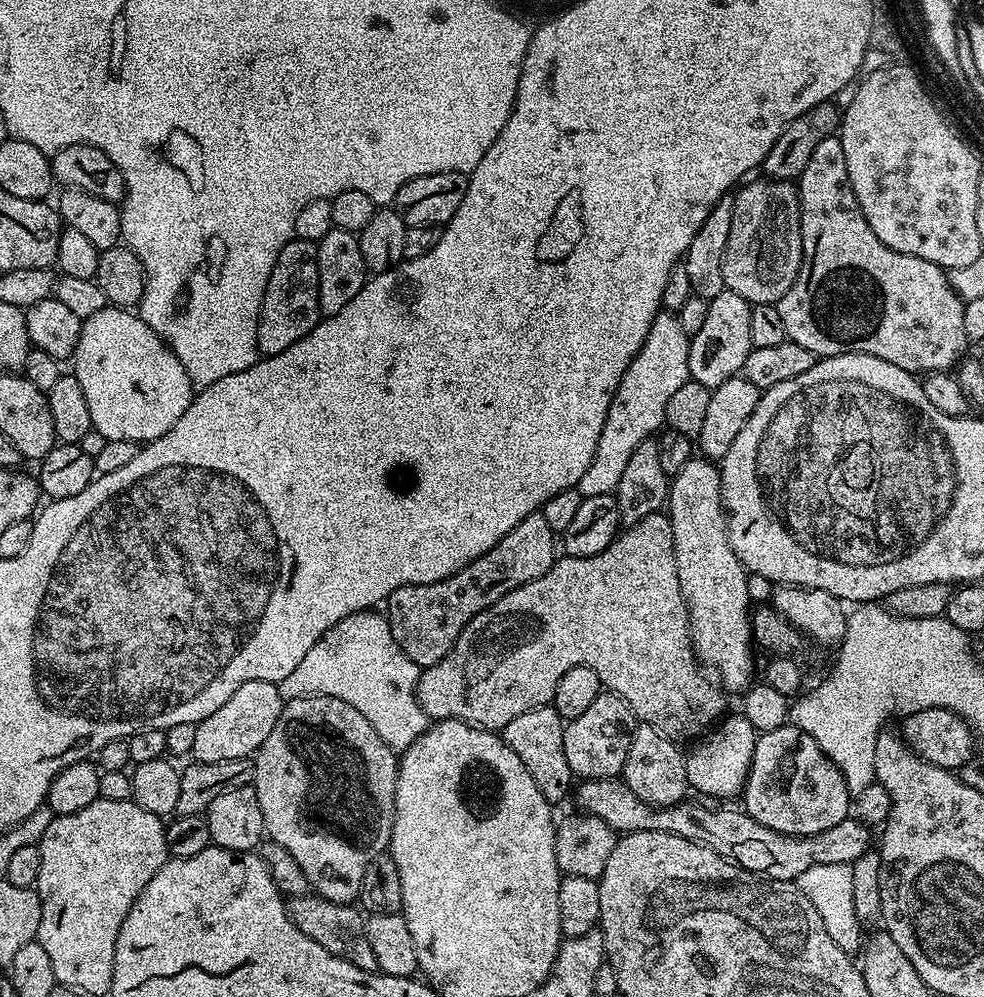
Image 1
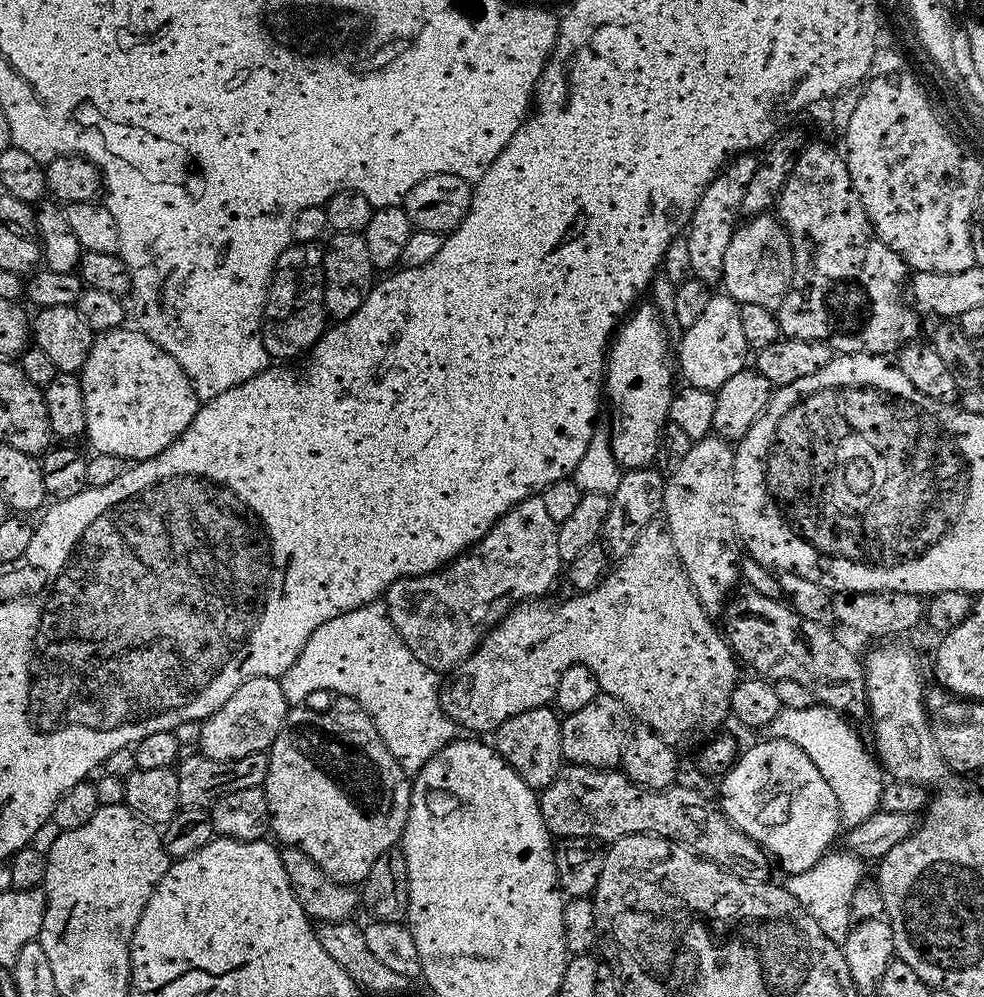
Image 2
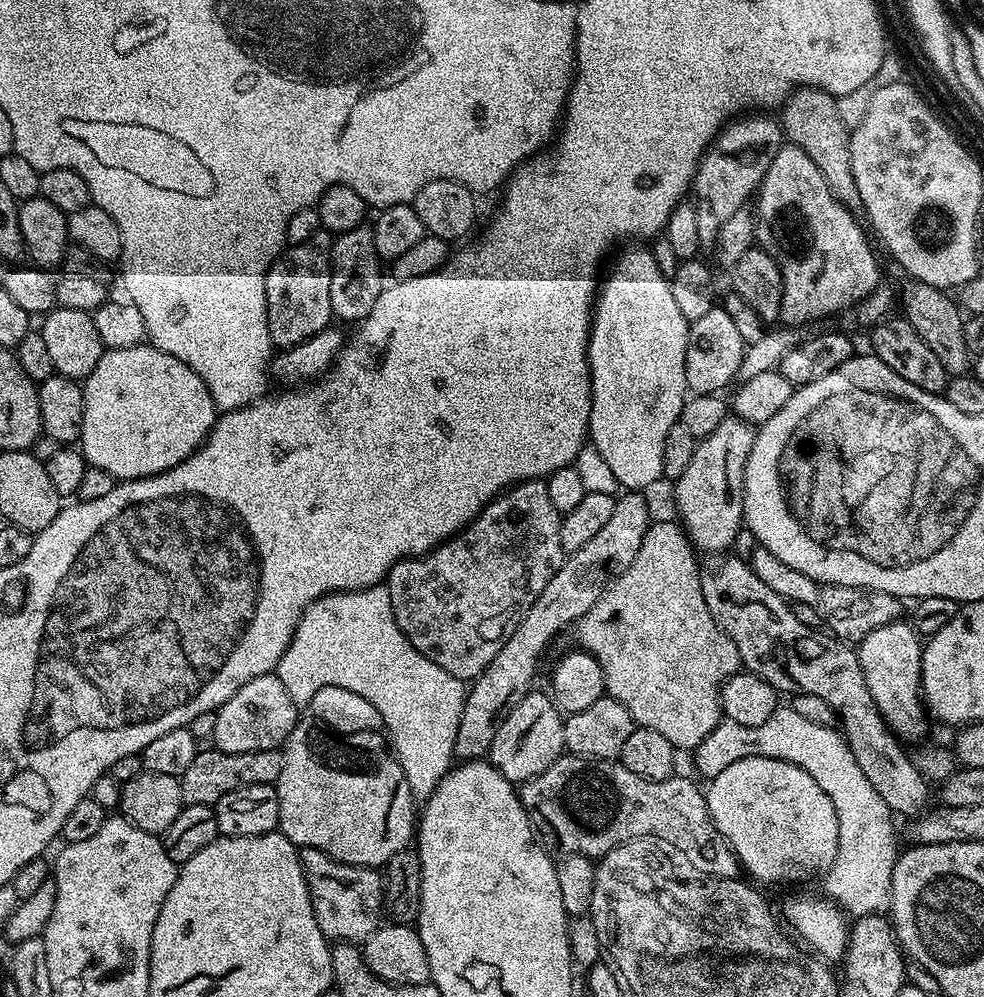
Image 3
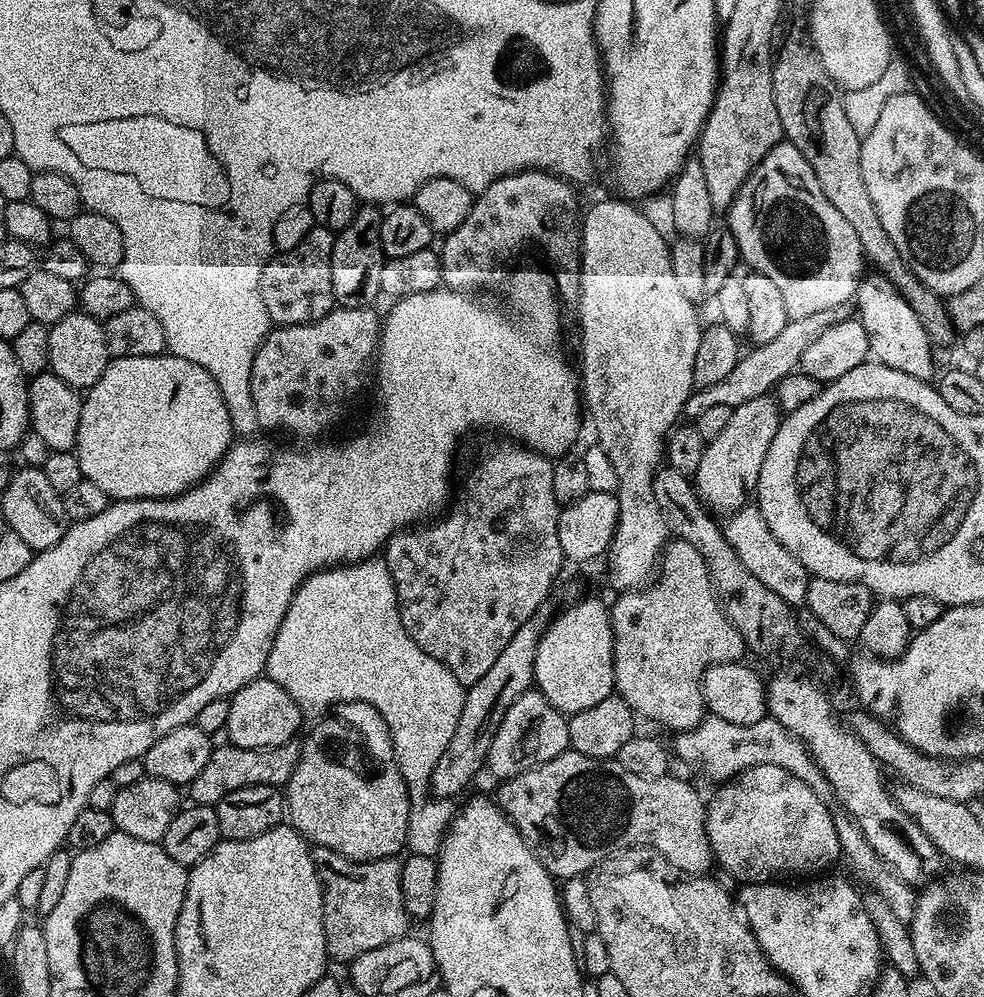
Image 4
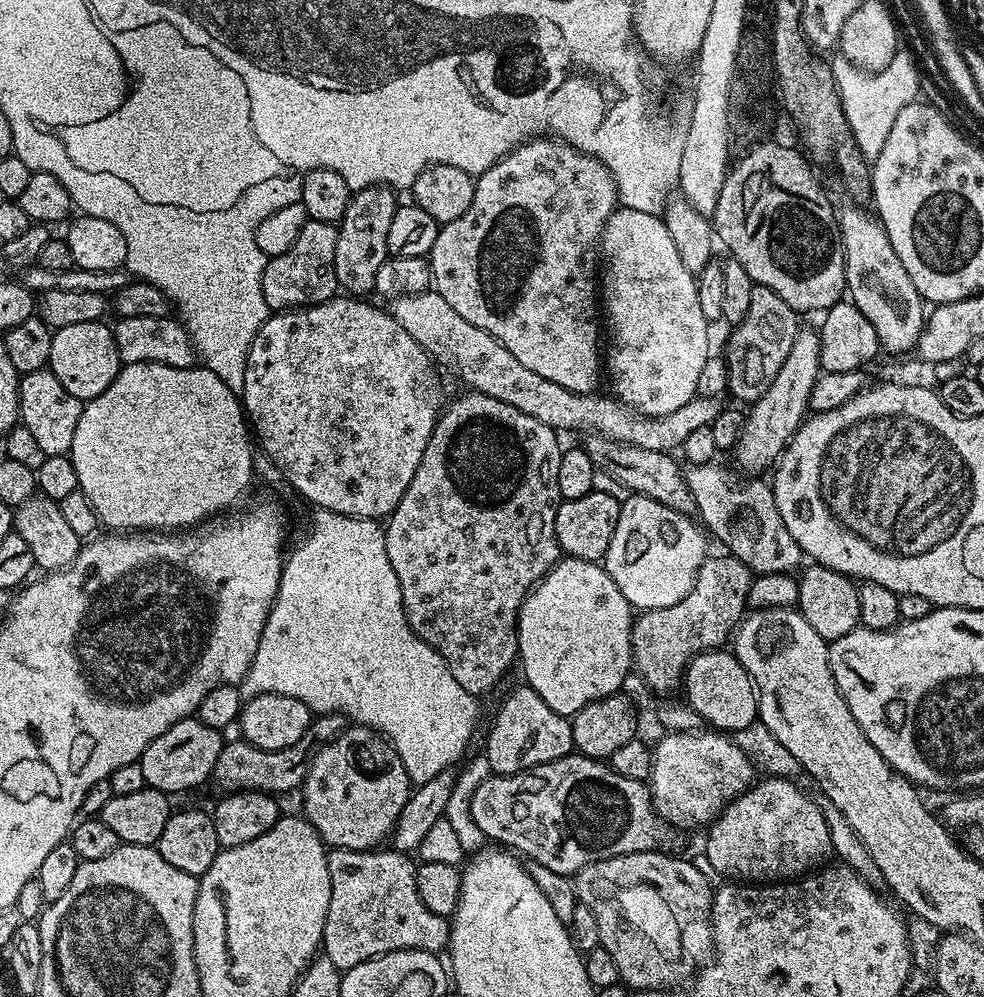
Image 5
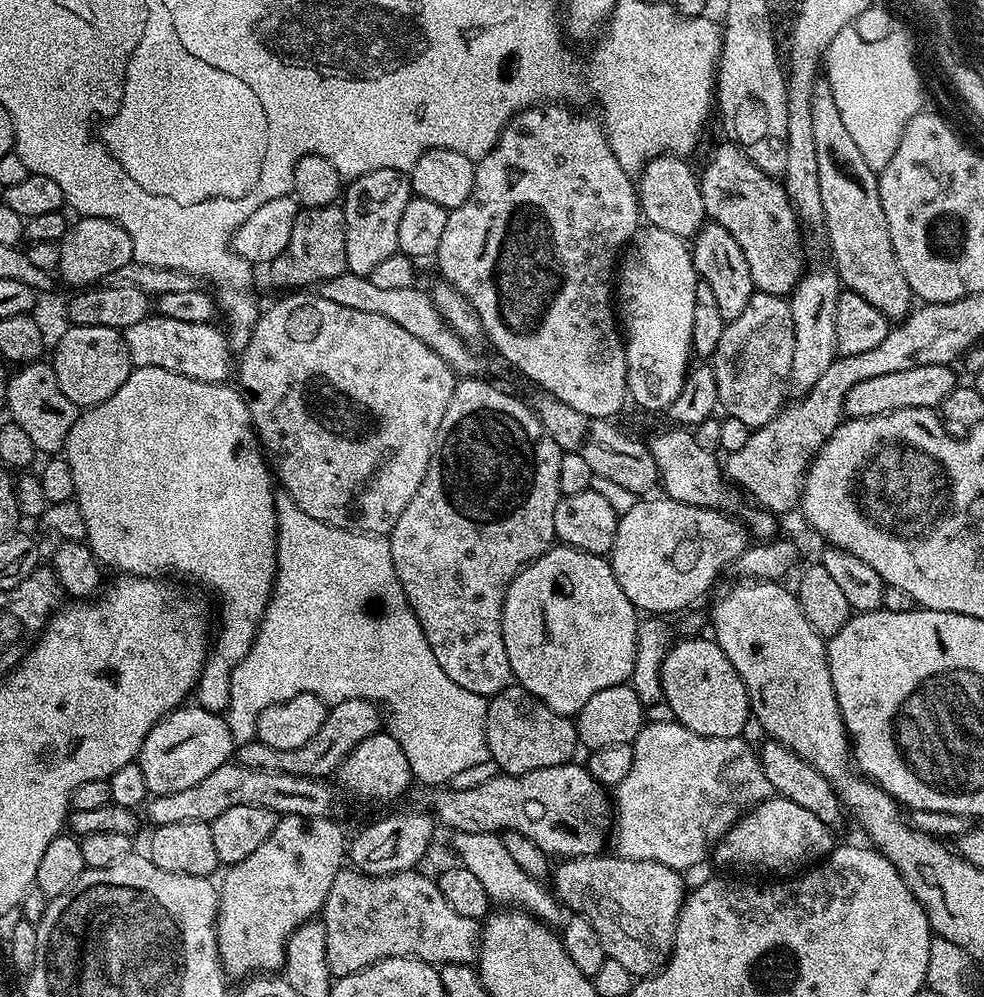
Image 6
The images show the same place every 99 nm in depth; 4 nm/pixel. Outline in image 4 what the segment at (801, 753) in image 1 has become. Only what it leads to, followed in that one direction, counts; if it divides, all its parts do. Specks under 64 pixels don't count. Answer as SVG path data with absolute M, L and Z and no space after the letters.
M754 766L753 768L747 768L739 776L721 783L717 788L720 789L717 790L716 797L713 800L709 799L706 804L706 815L704 817L704 821L706 822L706 838L712 847L713 861L719 867L721 864L734 879L740 880L739 882L743 882L744 884L766 884L779 881L781 878L804 878L809 874L823 873L825 870L828 870L823 870L823 868L828 868L836 859L838 861L841 859L840 839L838 838L833 809L830 810L824 805L824 800L820 797L821 793L817 789L809 786L806 780L798 778L786 770L782 770L782 766Z

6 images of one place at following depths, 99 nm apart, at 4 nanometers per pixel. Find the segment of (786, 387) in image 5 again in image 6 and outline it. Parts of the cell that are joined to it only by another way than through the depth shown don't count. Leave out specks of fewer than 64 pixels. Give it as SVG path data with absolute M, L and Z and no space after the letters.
M832 266L827 268L809 267L804 276L790 293L790 303L794 314L794 362L788 375L791 387L803 394L826 374L838 355L834 338L834 318L838 314L838 298L842 291L839 274Z

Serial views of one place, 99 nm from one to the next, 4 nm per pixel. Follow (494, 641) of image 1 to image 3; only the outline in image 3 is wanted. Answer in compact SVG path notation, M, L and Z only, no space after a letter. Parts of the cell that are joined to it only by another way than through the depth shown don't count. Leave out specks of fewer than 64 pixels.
M675 519L672 520L660 520L657 524L656 521L649 523L648 533L642 538L642 546L638 550L634 562L630 562L626 571L609 583L604 596L598 598L598 602L594 602L594 606L590 606L590 610L586 610L586 614L581 620L576 621L574 633L576 632L576 640L580 643L577 645L583 651L591 654L602 666L607 695L613 696L618 702L622 702L622 706L626 706L626 710L630 710L633 721L639 727L658 730L658 734L664 735L678 750L684 750L684 748L695 750L702 742L702 738L706 738L706 734L710 734L710 730L714 730L714 726L720 724L722 719L720 691L733 674L741 671L742 665L738 654L738 646L734 646L734 642L730 642L730 638L721 630L718 622L714 622L714 618L706 606L706 598L702 594L702 586L700 585L700 564L698 559L696 560L697 553L694 551L694 545L688 539L683 527Z

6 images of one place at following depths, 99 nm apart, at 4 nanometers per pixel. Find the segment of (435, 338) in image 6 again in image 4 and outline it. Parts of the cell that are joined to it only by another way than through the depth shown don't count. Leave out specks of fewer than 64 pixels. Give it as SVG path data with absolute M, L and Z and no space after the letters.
M839 304L803 318L790 318L785 329L777 337L772 338L770 342L751 347L749 353L743 353L734 370L730 370L730 374L726 374L722 382L714 382L714 386L696 388L684 404L683 415L695 418L698 414L710 410L710 406L730 406L733 409L742 406L742 402L750 402L750 398L769 395L776 385L782 382L782 378L799 369L802 352L815 341L818 334L822 334L827 327L847 319L850 314L848 310L847 305Z

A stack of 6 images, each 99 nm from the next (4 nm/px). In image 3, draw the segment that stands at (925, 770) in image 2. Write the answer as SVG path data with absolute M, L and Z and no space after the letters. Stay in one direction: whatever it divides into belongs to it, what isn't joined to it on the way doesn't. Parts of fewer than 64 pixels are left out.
M903 619L878 626L878 630L870 630L858 642L856 657L860 659L866 686L870 686L870 698L874 698L889 732L904 742L922 739L928 732L929 717L920 686L924 649L916 629Z

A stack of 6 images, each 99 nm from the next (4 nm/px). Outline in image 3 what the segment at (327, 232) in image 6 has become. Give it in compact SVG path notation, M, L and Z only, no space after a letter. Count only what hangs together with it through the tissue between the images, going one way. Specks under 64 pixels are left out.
M321 230L301 244L285 247L264 276L268 333L276 350L293 348L333 323L330 306L330 262L333 237Z

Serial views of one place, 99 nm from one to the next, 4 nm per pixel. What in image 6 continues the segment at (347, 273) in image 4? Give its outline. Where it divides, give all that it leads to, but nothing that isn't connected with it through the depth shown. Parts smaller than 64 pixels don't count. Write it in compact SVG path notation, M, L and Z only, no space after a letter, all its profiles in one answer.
M393 168L370 170L370 174L362 174L351 181L352 184L343 189L342 207L346 218L346 266L349 272L359 276L368 276L385 258L390 258L398 250L398 221L402 219L402 210L406 210L406 202L412 200L412 181L407 175Z

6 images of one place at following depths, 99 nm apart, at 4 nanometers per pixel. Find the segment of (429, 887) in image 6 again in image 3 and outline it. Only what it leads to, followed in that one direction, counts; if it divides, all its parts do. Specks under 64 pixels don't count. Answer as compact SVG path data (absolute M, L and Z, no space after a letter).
M300 848L300 861L314 906L314 918L329 941L359 945L368 939L375 928L382 923L384 912L384 877L377 869L359 868L353 864L343 864L322 850Z

